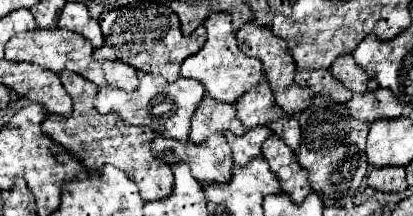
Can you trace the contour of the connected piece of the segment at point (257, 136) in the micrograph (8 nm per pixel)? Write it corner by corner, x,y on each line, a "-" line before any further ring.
254,126
250,128
246,134
242,136
236,136
236,134
224,134
230,148
232,148
232,158
234,158
234,164
242,166
246,162
250,162
252,158
260,156
260,148
262,148
262,142
272,134
270,128
266,126

